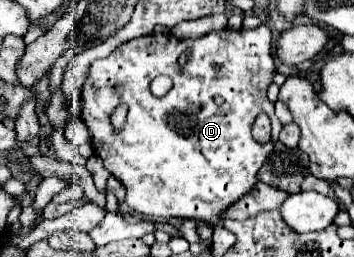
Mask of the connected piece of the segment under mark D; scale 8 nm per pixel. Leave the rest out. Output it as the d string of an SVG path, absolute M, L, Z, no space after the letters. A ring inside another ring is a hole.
M261 24L255 30L239 32L225 28L197 40L181 40L173 34L149 34L129 40L107 58L91 62L87 78L79 90L83 102L81 120L91 132L95 156L99 156L103 166L125 186L125 202L131 210L155 220L193 218L207 224L221 224L221 212L253 188L257 182L257 170L273 152L273 142L281 132L273 104L267 100L267 86L277 72L271 48L271 30ZM183 52L189 54L185 72L181 72L177 64ZM161 74L173 80L173 88L165 96L157 98L151 94L149 84ZM215 96L225 98L223 106L215 104ZM119 104L127 104L129 110L123 128L115 132L111 126L111 114ZM259 114L267 114L269 120L273 120L273 140L267 144L255 142L251 136L253 122Z

